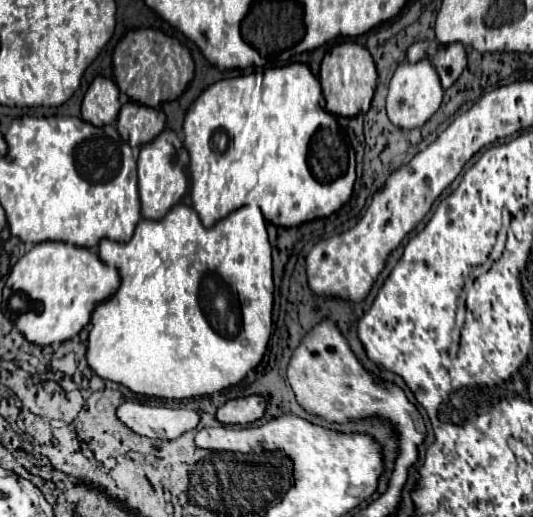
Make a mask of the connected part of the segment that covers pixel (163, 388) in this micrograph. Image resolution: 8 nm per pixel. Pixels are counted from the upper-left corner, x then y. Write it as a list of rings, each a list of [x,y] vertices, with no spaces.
[[[248,203],[236,211],[232,211],[232,215],[220,219],[220,223],[216,223],[214,227],[206,229],[200,221],[200,217],[196,215],[196,211],[188,205],[176,205],[168,211],[166,217],[158,219],[158,221],[150,221],[150,219],[140,219],[134,237],[128,243],[118,243],[118,241],[110,241],[110,239],[102,239],[100,241],[100,259],[112,267],[116,267],[120,271],[122,277],[122,285],[118,289],[116,295],[112,295],[110,301],[100,303],[94,313],[92,313],[92,321],[90,321],[90,335],[88,335],[88,365],[92,367],[94,373],[98,373],[104,379],[116,381],[126,385],[130,391],[138,393],[138,395],[148,395],[148,397],[164,397],[164,399],[188,399],[188,397],[202,397],[202,395],[212,395],[216,391],[222,391],[226,387],[236,385],[238,381],[242,381],[246,377],[246,373],[250,369],[254,369],[260,359],[266,353],[266,345],[268,345],[272,330],[272,309],[273,309],[273,267],[272,267],[272,247],[268,243],[268,233],[266,233],[266,217],[262,217],[262,211],[256,203]]]

